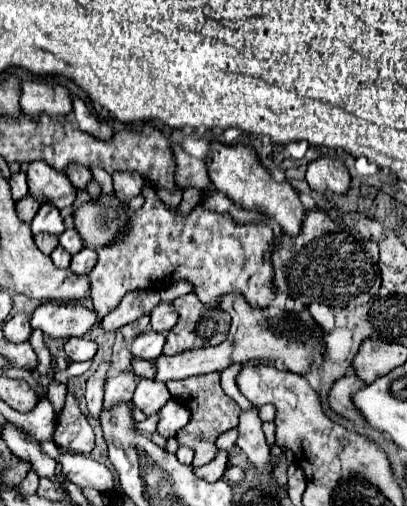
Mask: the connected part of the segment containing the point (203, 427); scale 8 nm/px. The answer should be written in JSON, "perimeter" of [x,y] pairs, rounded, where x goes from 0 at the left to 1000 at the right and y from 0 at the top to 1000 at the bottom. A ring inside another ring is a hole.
{"perimeter":[[[518,735],[518,739],[499,739],[499,743],[469,743],[469,747],[450,747],[450,751],[425,751],[405,759],[420,771],[425,787],[445,787],[445,794],[464,806],[469,814],[469,834],[445,846],[435,854],[435,870],[440,877],[469,881],[479,889],[479,925],[504,921],[509,913],[518,913],[528,905],[528,870],[582,842],[582,822],[592,814],[592,806],[582,802],[582,794],[572,794],[543,767],[538,759],[538,735]]]}

